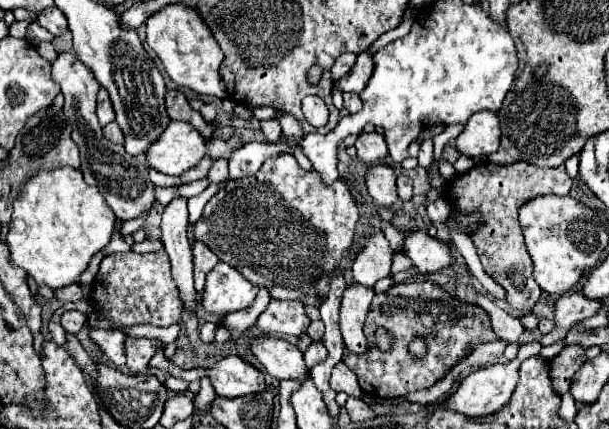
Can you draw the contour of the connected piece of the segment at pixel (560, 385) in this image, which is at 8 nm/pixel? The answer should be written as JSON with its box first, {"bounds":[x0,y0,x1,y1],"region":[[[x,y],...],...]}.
{"bounds":[549,345,585,395],"region":[[[579,345],[565,347],[555,359],[551,359],[551,363],[549,363],[549,377],[551,377],[553,391],[557,395],[563,395],[563,393],[569,391],[571,377],[575,375],[575,371],[583,363],[585,363],[585,351]]]}

